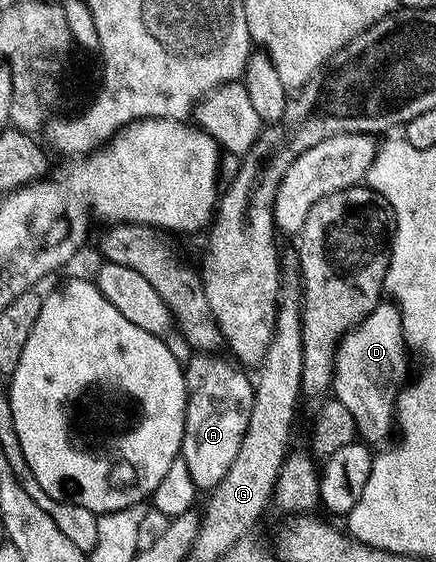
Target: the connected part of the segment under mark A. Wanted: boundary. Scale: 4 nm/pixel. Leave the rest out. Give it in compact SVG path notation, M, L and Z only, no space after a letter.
M193 353L190 356L189 363L187 359L183 367L185 424L179 458L191 472L191 481L195 481L198 492L208 493L223 481L223 477L227 477L227 469L231 469L239 454L239 445L243 445L247 421L251 417L255 383L250 376L248 379L244 375L246 372L236 362L220 359L220 354Z

